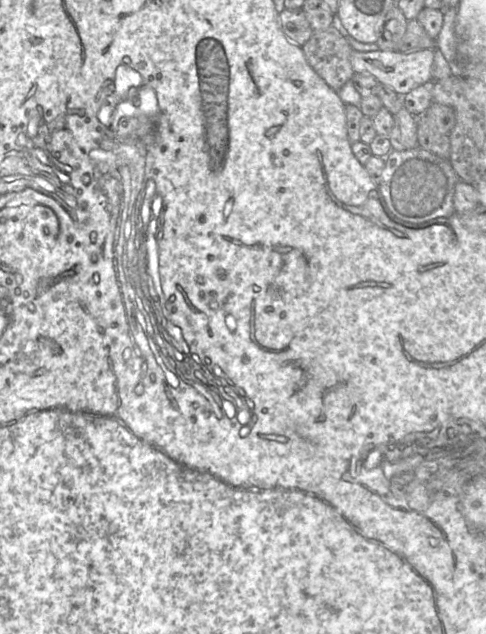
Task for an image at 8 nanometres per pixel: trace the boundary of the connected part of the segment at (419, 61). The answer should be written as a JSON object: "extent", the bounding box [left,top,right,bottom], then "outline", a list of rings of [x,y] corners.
{"extent":[350,49,434,95],"outline":[[[421,49],[407,52],[396,51],[351,51],[350,61],[355,73],[369,73],[373,75],[379,84],[393,89],[400,95],[405,95],[418,86],[432,81],[432,69],[434,62],[433,49]]]}

